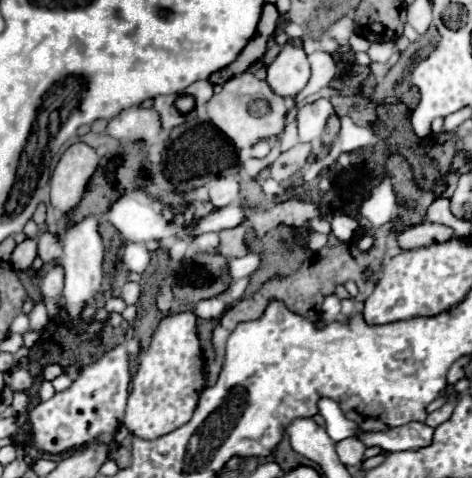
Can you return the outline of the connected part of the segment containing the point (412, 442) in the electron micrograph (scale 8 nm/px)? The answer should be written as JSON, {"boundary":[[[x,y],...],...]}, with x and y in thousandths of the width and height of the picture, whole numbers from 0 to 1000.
{"boundary":[[[877,881],[852,893],[831,893],[801,906],[767,906],[758,914],[780,935],[801,931],[822,948],[835,948],[835,944],[864,944],[864,939],[886,939],[907,931],[915,923],[915,906],[919,906],[915,893],[907,893],[903,885]]]}

